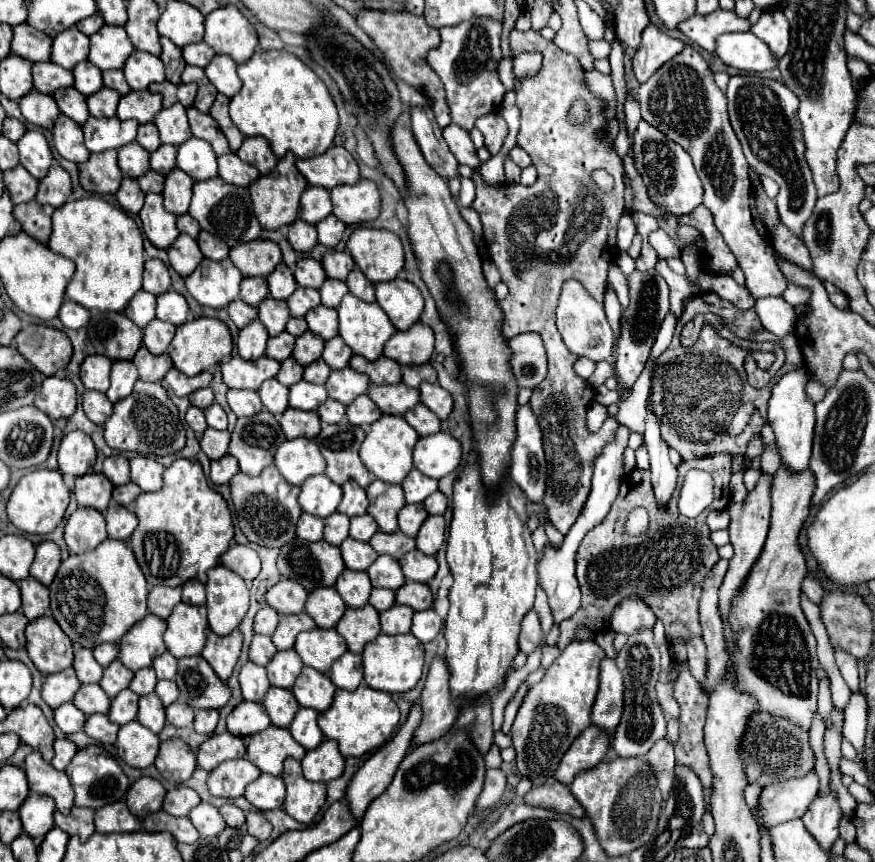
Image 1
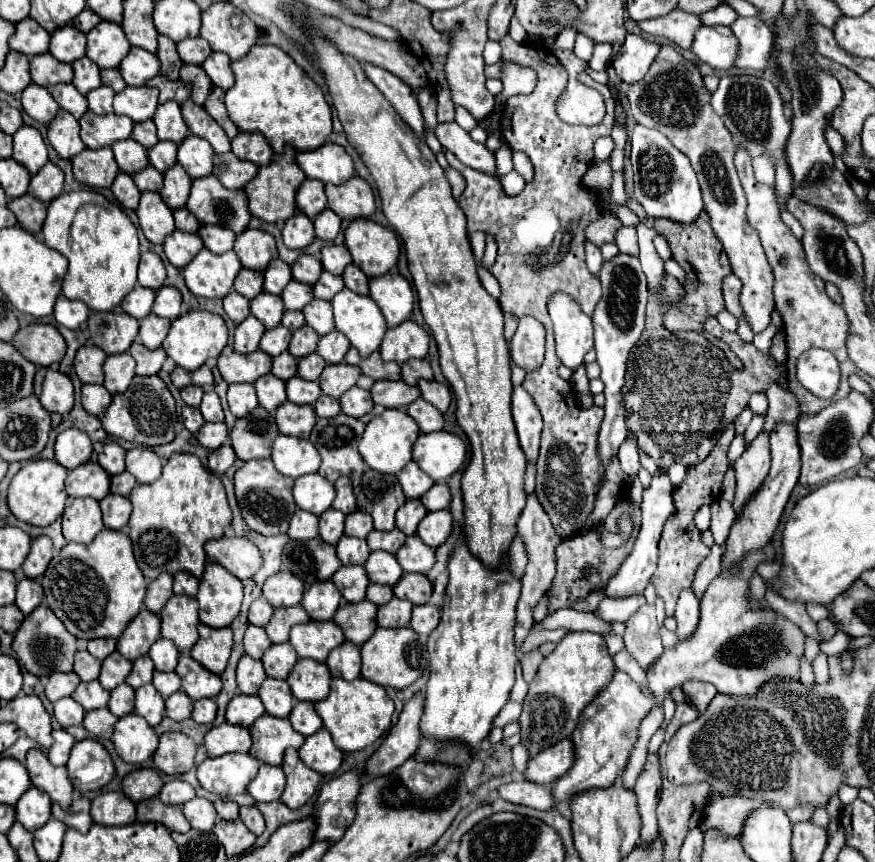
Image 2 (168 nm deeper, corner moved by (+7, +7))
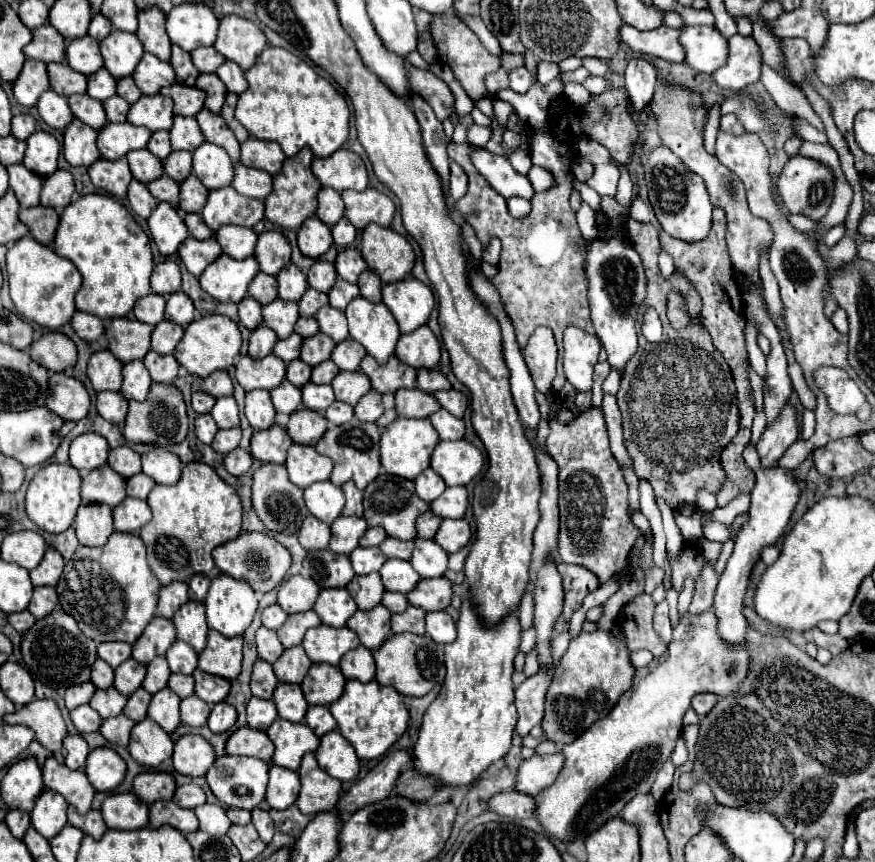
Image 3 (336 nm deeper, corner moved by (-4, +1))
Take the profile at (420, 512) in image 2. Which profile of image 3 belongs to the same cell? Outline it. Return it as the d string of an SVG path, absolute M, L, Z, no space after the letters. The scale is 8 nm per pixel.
M431 510L417 518L417 536L419 538L433 538L441 526L441 518Z

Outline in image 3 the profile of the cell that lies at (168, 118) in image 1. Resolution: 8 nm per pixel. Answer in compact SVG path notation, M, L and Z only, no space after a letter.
M175 116L173 128L171 128L171 146L173 150L187 150L195 152L205 142L205 136L201 134L201 128L195 118Z

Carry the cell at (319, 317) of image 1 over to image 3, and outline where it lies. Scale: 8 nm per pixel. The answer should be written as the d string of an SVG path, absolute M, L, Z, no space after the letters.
M323 306L319 312L317 312L317 322L319 322L319 328L321 332L325 332L327 336L331 336L335 342L341 342L349 336L349 330L347 330L347 318L341 310L335 310L331 306Z

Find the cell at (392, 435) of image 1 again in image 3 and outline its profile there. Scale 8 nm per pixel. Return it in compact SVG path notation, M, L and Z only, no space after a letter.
M397 418L385 428L385 432L381 436L381 464L383 464L385 472L389 472L389 474L397 474L401 478L415 480L417 474L421 474L421 470L429 468L431 452L437 446L437 442L439 442L439 436L429 420Z

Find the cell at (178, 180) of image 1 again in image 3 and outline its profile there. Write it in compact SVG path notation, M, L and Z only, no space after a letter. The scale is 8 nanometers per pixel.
M189 176L185 182L181 182L181 210L183 212L201 212L207 202L209 190L199 182L197 176Z

